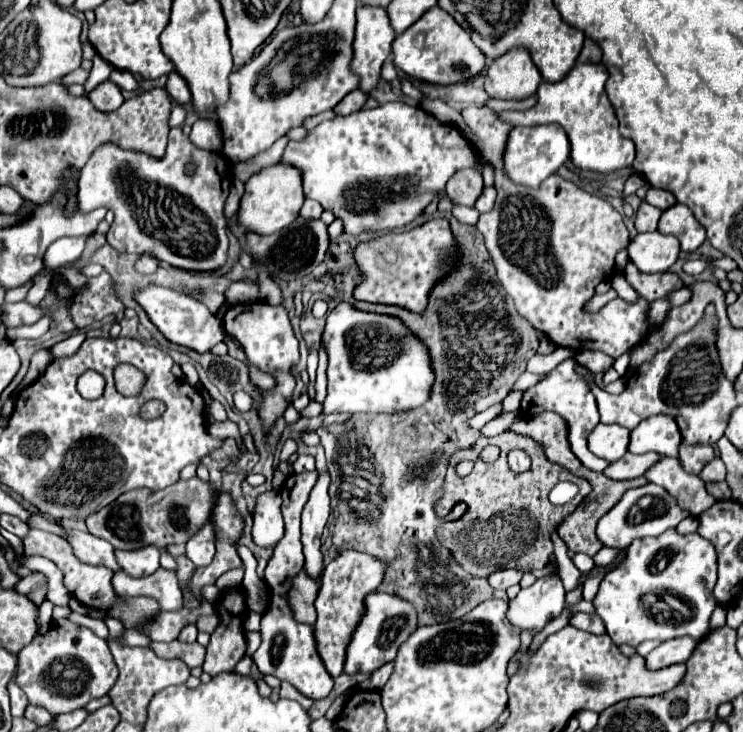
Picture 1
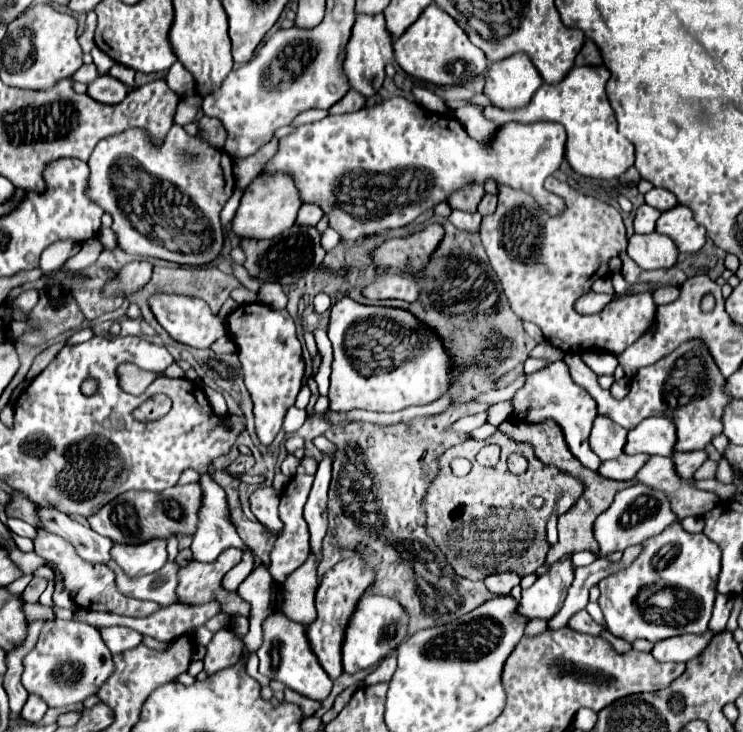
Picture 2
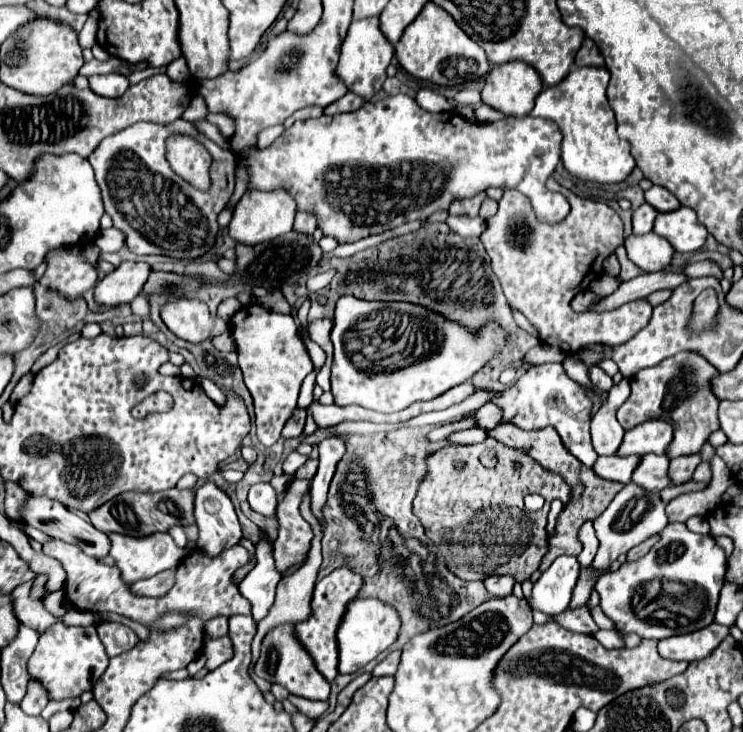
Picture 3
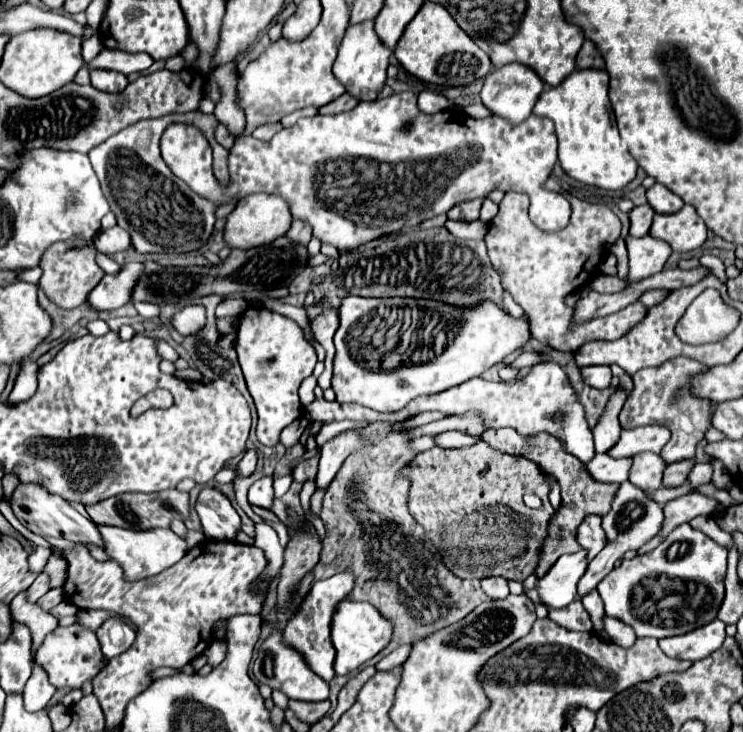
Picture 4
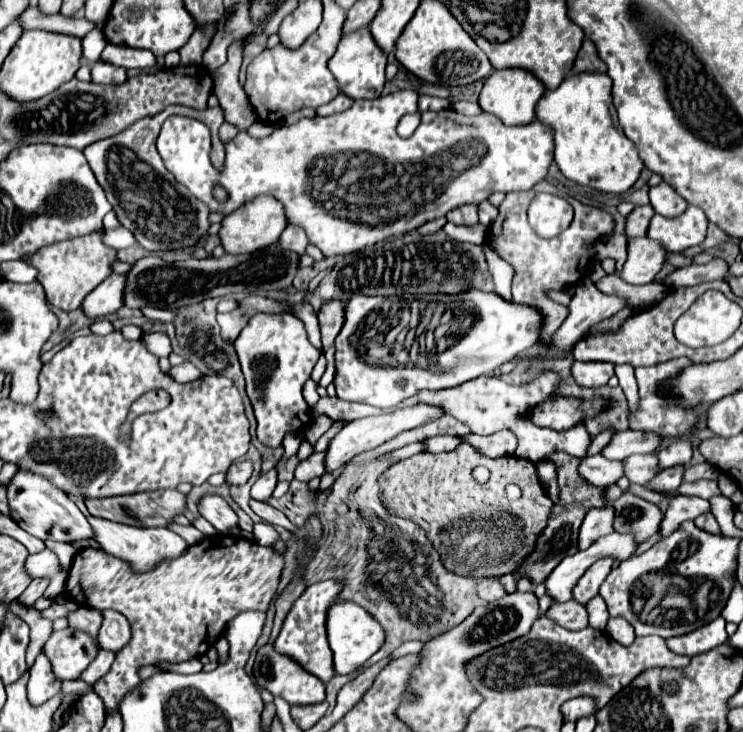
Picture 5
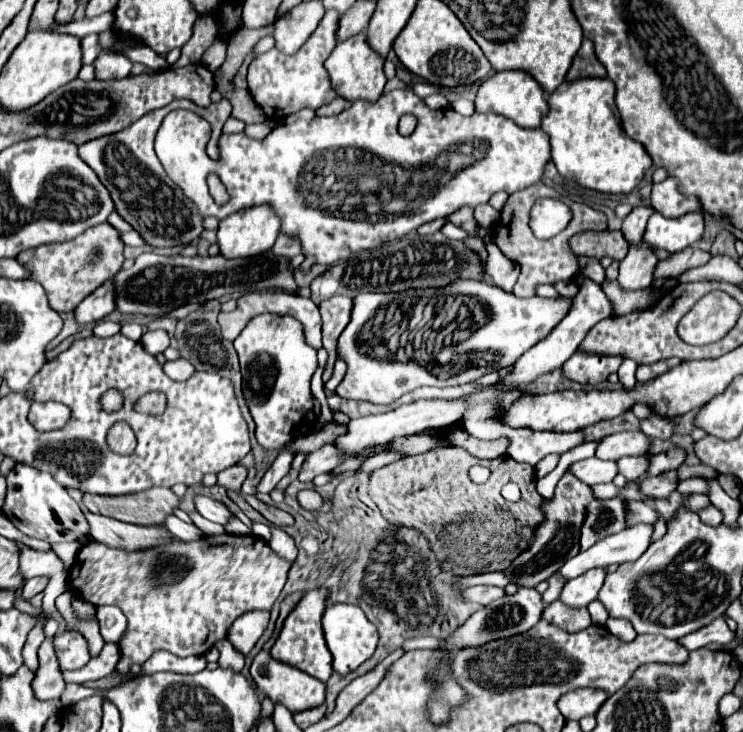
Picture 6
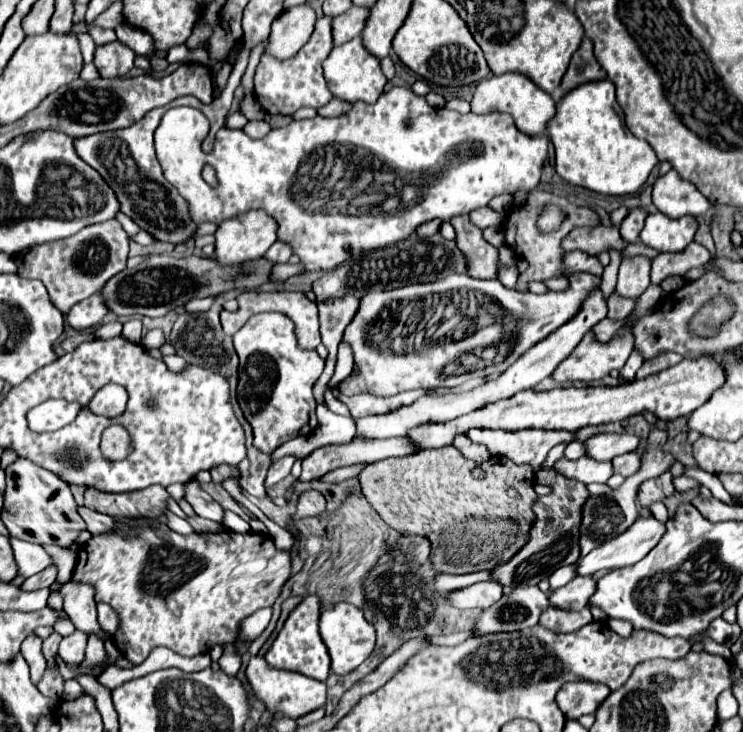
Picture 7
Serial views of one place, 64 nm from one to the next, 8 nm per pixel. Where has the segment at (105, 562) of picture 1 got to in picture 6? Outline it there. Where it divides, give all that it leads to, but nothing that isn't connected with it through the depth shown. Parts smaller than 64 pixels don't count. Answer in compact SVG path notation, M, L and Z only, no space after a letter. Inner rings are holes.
M16 464L16 468L6 476L6 480L8 492L2 512L24 534L46 542L70 542L90 534L90 526L78 504L70 498L68 490L56 484L56 480L52 480L48 472L28 468L26 464Z

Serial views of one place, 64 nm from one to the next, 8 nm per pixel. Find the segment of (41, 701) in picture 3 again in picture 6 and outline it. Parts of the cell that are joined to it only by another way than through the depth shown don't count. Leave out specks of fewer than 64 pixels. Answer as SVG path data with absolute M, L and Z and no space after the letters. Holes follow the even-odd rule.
M46 638L44 644L38 650L38 670L34 672L32 680L32 690L38 700L50 700L50 698L60 698L64 692L64 678L62 672L58 670L56 664L56 654L52 652L52 638Z

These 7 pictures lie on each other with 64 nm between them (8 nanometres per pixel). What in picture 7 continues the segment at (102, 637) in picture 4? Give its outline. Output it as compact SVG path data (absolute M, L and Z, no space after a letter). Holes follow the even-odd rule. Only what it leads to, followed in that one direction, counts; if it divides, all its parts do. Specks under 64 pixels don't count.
M98 604L98 624L110 638L116 634L118 626L116 626L116 612L112 610L112 606Z

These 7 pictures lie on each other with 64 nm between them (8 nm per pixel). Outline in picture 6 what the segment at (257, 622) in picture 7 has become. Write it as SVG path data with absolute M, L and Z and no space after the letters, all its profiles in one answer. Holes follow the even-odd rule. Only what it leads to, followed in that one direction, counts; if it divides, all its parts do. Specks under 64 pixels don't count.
M252 610L250 614L242 614L240 618L234 620L234 624L228 630L228 640L242 656L246 656L254 648L254 644L268 626L268 618L270 612Z

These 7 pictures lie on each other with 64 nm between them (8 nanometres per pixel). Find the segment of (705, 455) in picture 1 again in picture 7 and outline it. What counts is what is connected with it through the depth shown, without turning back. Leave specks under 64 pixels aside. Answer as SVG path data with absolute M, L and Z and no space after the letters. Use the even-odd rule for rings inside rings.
M664 472L658 478L652 478L652 480L642 482L642 486L638 490L638 504L648 508L652 502L660 502L662 498L672 496L672 494L674 494L672 474L670 472Z

